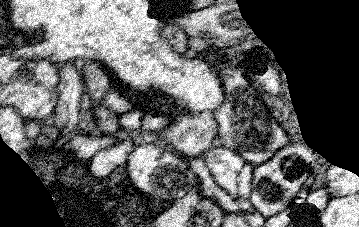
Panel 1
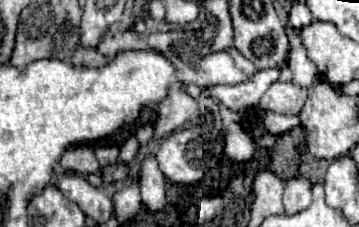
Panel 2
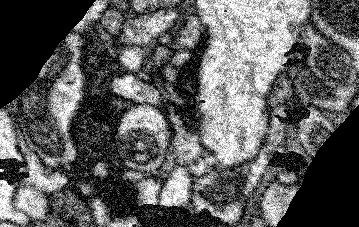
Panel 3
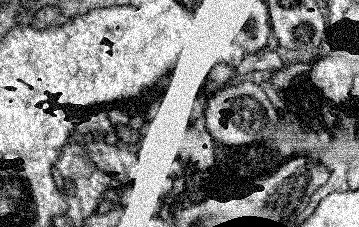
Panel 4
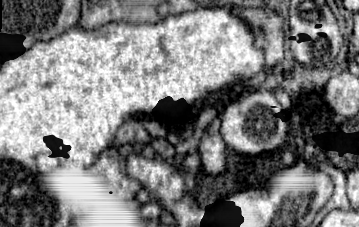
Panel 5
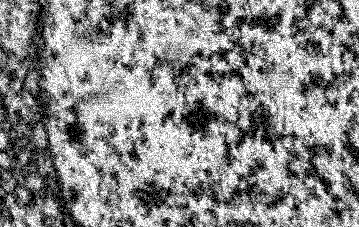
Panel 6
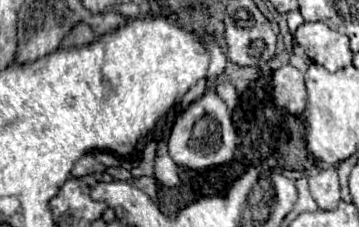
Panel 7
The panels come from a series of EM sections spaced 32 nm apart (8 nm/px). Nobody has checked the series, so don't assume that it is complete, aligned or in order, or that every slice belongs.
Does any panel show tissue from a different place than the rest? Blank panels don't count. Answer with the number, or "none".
6

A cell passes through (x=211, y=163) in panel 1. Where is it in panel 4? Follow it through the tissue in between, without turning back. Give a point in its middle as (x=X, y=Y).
(x=265, y=59)

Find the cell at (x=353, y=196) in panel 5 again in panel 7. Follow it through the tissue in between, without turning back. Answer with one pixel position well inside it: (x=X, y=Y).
(x=326, y=193)

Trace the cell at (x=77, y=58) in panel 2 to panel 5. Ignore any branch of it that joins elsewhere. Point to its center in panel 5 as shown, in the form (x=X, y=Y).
(x=142, y=14)

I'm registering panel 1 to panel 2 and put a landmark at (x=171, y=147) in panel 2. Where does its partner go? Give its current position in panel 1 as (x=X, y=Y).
(x=154, y=155)

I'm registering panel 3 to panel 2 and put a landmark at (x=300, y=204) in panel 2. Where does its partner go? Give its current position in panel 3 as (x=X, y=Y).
(x=20, y=198)

